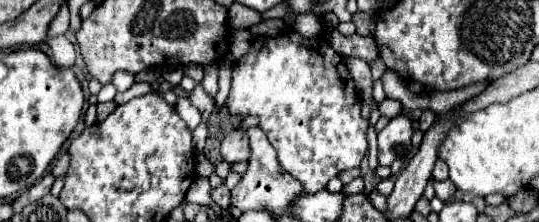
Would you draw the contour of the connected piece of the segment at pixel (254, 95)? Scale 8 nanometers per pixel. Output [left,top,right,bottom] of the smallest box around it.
[226,30,370,194]

